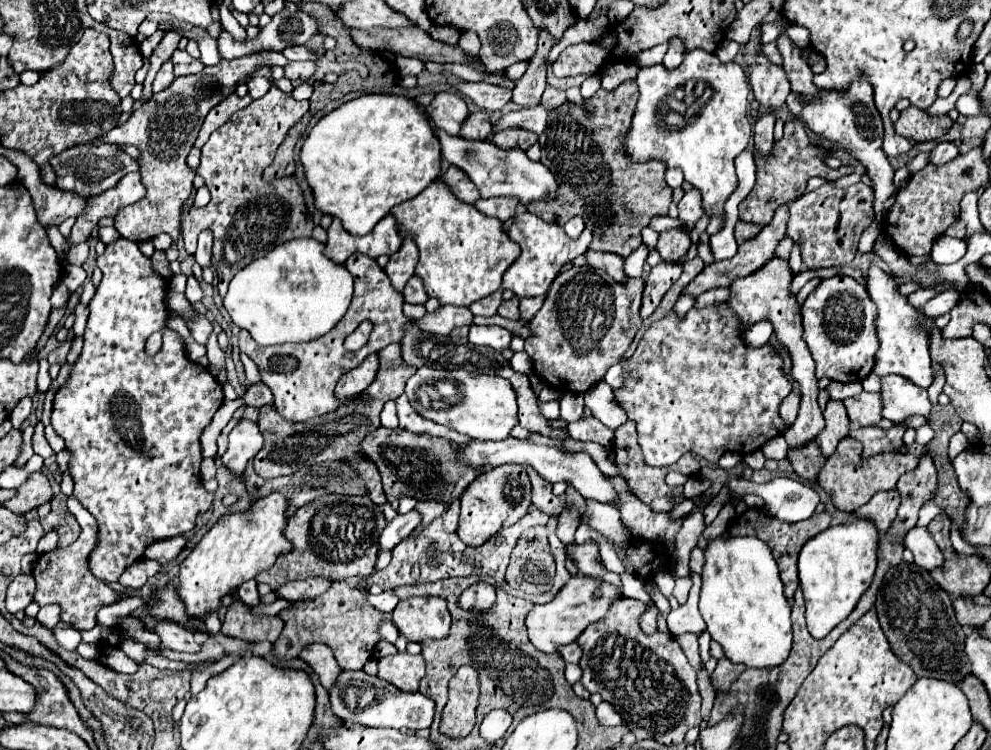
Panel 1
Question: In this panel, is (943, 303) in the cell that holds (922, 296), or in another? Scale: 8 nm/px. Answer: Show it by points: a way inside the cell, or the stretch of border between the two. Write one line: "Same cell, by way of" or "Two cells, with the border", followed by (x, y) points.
Two cells, with the border (922, 310), (922, 308), (931, 299), (935, 298), (935, 295), (941, 294), (943, 291), (946, 290), (952, 290), (952, 288), (954, 288)

